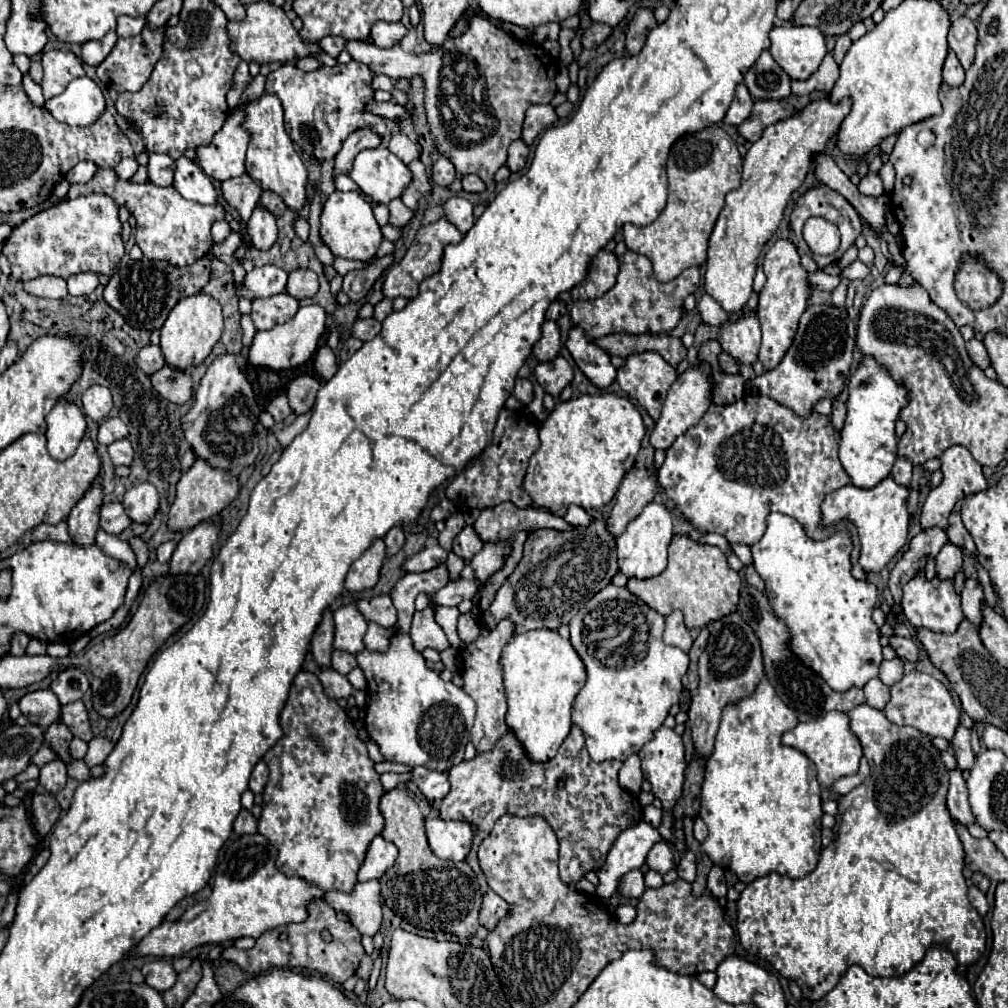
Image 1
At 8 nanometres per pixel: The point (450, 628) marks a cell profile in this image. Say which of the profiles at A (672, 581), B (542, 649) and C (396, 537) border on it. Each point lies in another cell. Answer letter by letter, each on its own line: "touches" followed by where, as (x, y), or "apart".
A: apart
B: apart
C: apart

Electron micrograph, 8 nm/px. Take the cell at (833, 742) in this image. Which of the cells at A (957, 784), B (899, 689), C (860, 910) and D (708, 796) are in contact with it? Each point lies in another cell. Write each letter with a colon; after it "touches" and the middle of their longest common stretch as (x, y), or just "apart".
A: apart
B: apart
C: touches (855, 734)
D: touches (802, 752)

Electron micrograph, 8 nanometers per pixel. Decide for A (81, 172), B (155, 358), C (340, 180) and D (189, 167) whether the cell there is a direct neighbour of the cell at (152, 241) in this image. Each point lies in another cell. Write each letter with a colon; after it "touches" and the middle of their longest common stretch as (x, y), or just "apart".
A: touches (92, 177)
B: apart
C: apart
D: touches (192, 200)

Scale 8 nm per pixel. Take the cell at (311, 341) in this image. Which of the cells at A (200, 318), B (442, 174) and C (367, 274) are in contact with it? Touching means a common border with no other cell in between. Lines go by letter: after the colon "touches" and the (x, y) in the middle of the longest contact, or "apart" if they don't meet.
A: apart
B: apart
C: apart

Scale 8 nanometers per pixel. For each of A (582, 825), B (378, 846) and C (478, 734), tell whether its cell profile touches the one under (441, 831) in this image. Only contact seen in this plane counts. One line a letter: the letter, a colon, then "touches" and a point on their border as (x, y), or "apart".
A: touches (466, 822)
B: apart
C: apart

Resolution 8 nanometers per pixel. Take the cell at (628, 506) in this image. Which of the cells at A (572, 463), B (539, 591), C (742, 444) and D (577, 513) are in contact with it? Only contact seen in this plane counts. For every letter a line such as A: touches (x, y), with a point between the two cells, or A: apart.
A: touches (620, 482)
B: touches (609, 530)
C: touches (657, 479)
D: apart

